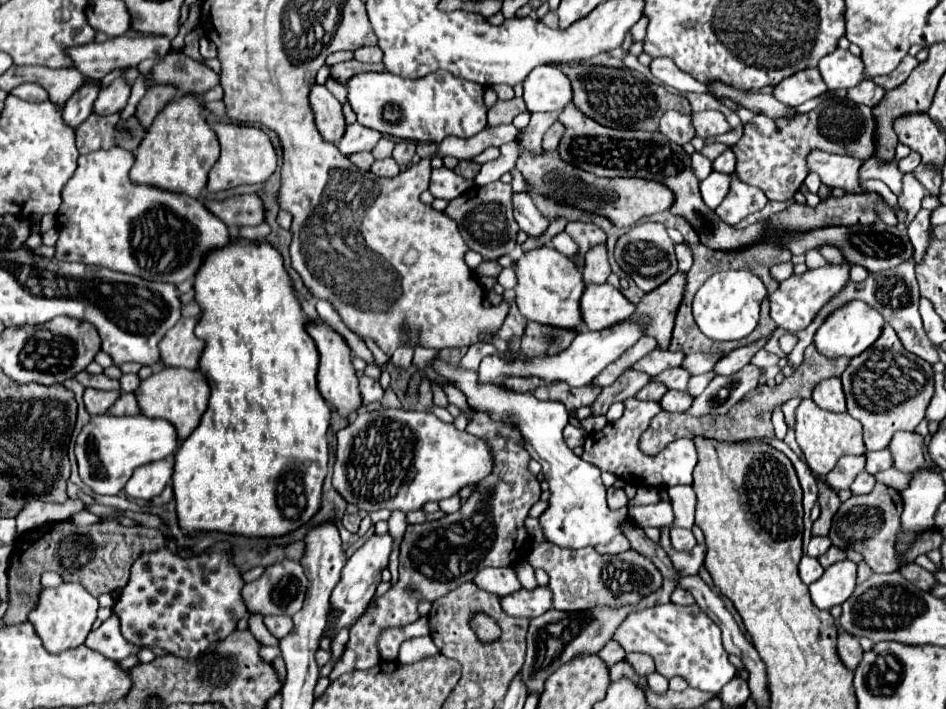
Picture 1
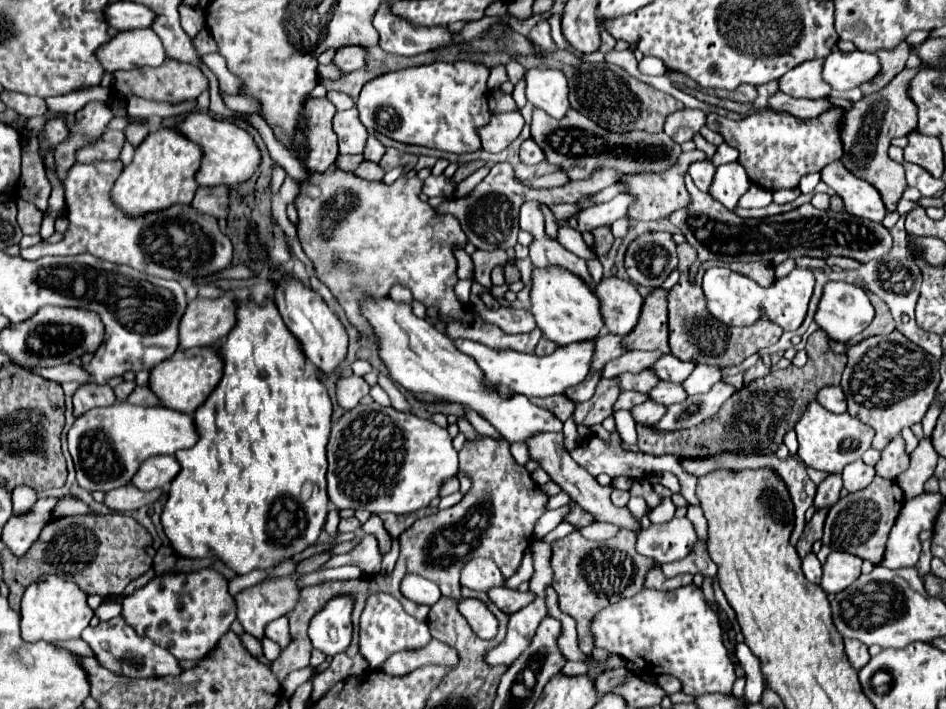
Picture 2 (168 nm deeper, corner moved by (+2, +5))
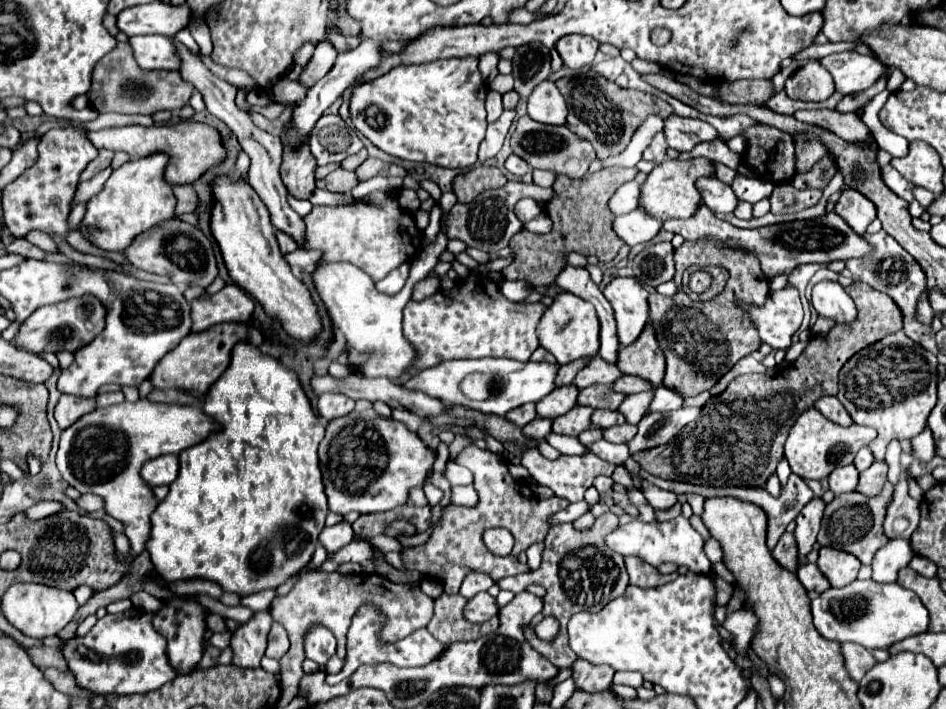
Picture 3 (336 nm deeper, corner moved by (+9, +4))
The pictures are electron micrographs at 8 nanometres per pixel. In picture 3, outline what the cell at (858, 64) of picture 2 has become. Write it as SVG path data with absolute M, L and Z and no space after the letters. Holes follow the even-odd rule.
M855 51L823 57L821 65L831 73L835 89L843 95L861 93L883 75L883 65L877 59L869 55L859 55Z

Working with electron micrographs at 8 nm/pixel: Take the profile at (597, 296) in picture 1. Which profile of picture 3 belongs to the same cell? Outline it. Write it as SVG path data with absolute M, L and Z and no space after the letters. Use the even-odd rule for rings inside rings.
M613 277L611 283L605 285L603 295L615 311L619 343L627 347L637 339L649 319L649 293L643 289L641 283L637 283L637 279Z

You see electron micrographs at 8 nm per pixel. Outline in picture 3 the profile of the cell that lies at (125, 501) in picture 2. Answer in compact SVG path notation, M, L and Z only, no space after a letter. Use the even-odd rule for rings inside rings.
M81 495L81 499L77 501L77 505L83 509L83 511L97 511L97 509L103 509L105 507L105 501L97 495Z

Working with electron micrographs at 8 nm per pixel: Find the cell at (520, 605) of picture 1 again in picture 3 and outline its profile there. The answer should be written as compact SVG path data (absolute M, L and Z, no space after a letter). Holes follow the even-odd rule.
M487 591L477 593L473 599L469 599L469 603L467 603L467 607L465 607L465 619L473 621L473 623L489 621L489 619L495 617L497 613L499 613L497 599L491 597Z

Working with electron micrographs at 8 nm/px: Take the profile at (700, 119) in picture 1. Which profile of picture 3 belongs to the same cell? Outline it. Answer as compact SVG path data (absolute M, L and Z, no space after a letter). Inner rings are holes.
M751 125L741 133L747 141L743 163L761 179L771 183L791 181L795 169L795 139L769 125Z

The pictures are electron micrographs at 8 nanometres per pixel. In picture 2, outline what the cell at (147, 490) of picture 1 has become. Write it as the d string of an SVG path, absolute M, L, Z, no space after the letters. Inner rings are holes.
M152 456L146 462L142 462L140 470L132 478L132 484L140 490L164 488L176 478L178 472L180 472L180 464L176 456Z

